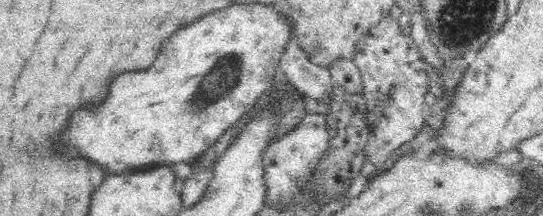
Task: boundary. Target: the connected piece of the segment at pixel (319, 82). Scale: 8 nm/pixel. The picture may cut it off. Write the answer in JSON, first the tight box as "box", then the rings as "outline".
{"box":[278,34,335,102],"outline":[[[294,34],[289,39],[278,65],[279,75],[289,80],[291,86],[302,92],[304,97],[321,102],[329,100],[329,94],[335,87],[329,69],[311,63],[304,55]]]}

